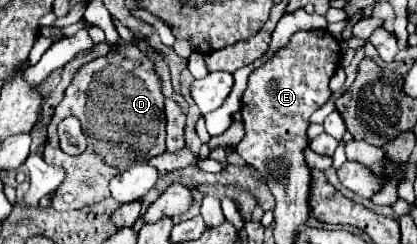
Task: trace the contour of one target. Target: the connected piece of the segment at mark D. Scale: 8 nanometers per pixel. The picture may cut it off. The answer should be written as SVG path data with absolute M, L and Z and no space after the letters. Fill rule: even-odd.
M122 40L120 44L120 52L110 52L108 56L96 58L78 70L48 124L48 142L42 158L44 162L52 162L54 166L62 166L66 170L66 178L52 198L52 206L56 210L84 208L108 198L108 182L114 176L138 162L148 162L166 150L162 84L154 74L152 62L136 46L124 44ZM66 116L76 116L84 130L94 130L94 142L92 136L88 136L88 148L80 156L68 156L58 146L56 126Z

